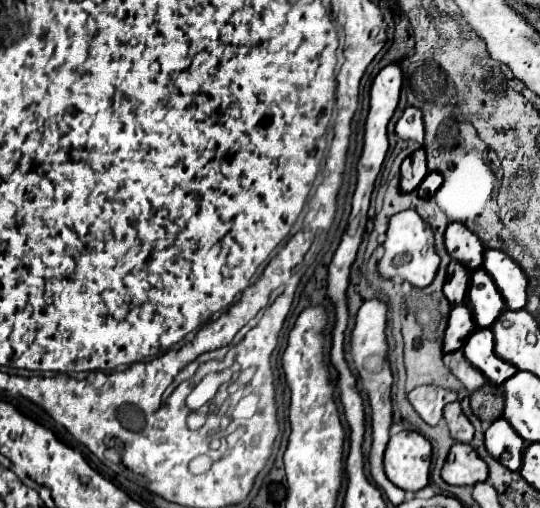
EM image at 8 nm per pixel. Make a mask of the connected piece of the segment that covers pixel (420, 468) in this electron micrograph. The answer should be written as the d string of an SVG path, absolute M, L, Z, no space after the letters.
M400 431L390 437L384 451L386 477L404 491L418 491L428 485L430 441L416 431Z

